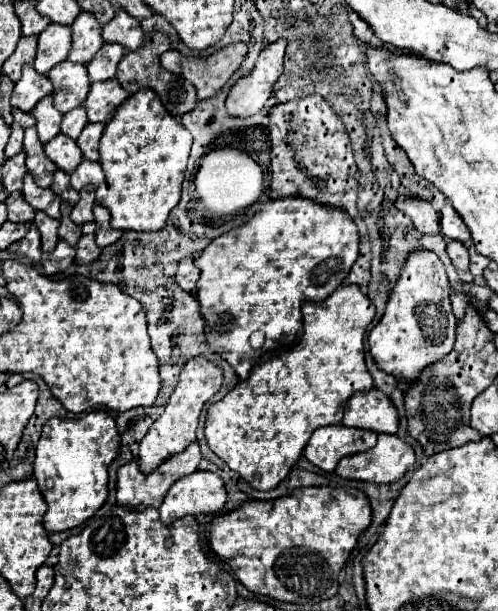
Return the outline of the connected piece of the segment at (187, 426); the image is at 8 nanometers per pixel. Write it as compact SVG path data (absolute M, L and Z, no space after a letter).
M192 357L190 361L186 361L186 365L182 367L178 385L164 409L164 413L152 423L150 431L144 435L144 439L140 441L140 471L142 473L152 473L162 461L166 461L168 457L184 451L192 441L196 441L196 427L198 427L198 417L202 413L204 403L210 401L210 397L214 393L218 393L222 385L222 369L216 367L214 363L206 361L206 357Z

